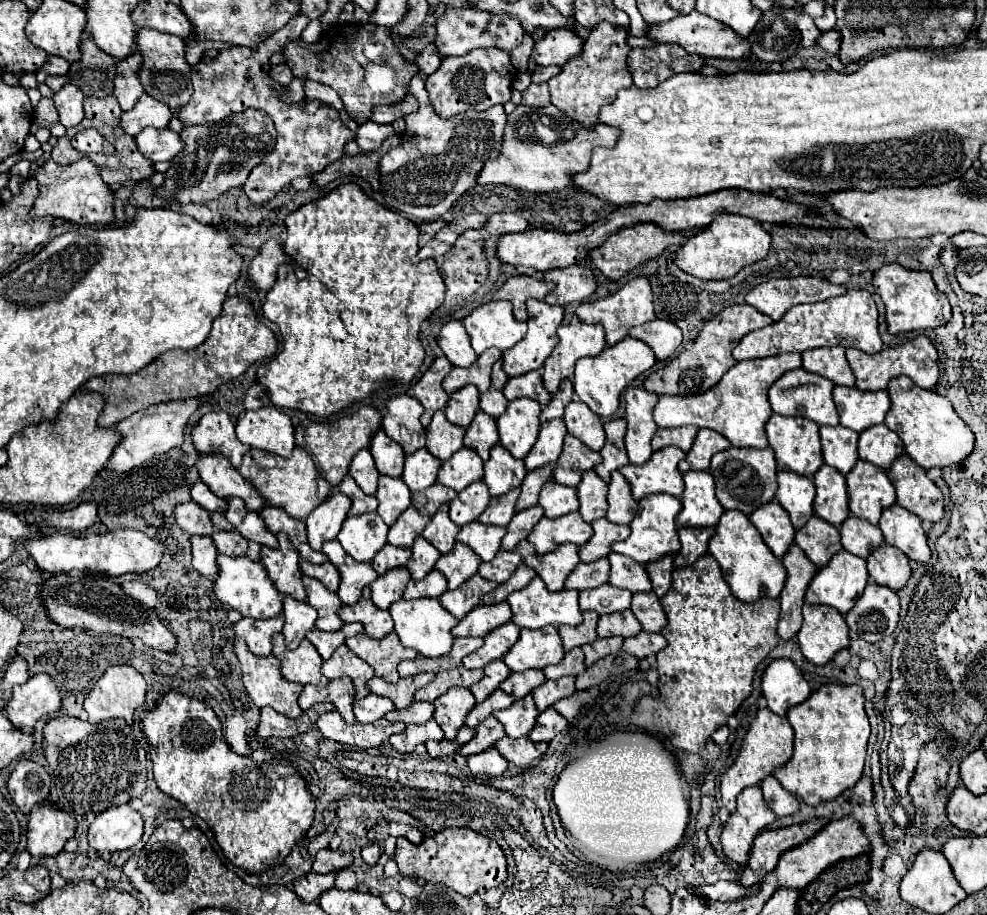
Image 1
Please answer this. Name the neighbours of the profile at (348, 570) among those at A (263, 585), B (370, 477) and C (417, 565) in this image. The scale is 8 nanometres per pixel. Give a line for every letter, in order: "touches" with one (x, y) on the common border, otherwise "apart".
A: apart
B: apart
C: apart

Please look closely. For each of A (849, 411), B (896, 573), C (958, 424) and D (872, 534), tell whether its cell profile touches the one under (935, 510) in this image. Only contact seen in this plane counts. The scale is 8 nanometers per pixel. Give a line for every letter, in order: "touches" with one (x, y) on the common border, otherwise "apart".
A: apart
B: apart
C: touches (914, 461)
D: apart

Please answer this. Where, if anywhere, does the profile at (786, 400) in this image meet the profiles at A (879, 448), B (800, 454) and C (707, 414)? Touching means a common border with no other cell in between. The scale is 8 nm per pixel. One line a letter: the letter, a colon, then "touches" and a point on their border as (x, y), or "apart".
A: apart
B: touches (798, 416)
C: touches (774, 382)

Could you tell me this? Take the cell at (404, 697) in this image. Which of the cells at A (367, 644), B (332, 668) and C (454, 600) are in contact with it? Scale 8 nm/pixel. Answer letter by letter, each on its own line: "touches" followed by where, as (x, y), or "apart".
A: touches (387, 680)
B: touches (368, 685)
C: apart

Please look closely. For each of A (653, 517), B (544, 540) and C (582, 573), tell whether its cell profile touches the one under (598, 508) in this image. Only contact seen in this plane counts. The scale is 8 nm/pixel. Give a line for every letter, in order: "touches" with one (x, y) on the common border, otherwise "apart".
A: apart
B: touches (583, 518)
C: apart

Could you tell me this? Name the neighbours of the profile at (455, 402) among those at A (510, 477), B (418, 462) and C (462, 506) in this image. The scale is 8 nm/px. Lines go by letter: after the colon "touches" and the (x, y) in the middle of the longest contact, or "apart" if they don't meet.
A: apart
B: apart
C: apart

